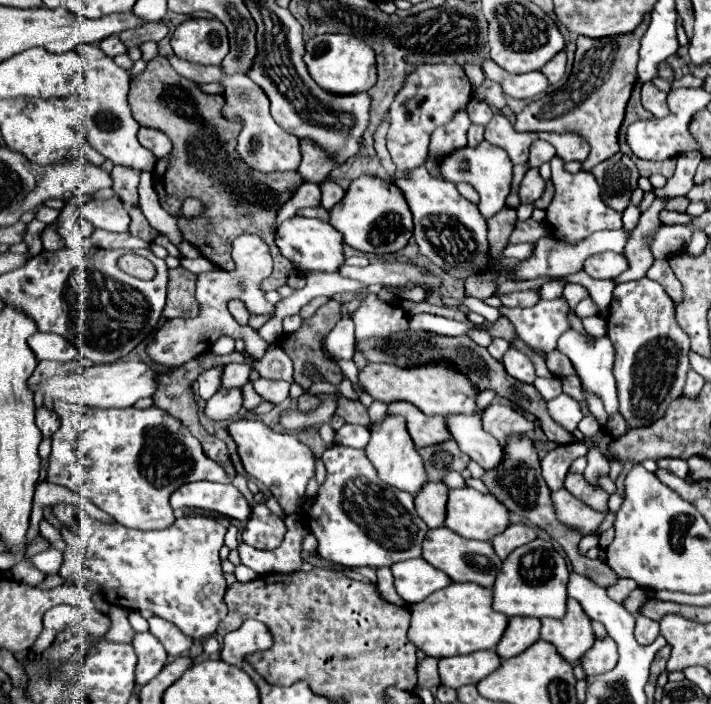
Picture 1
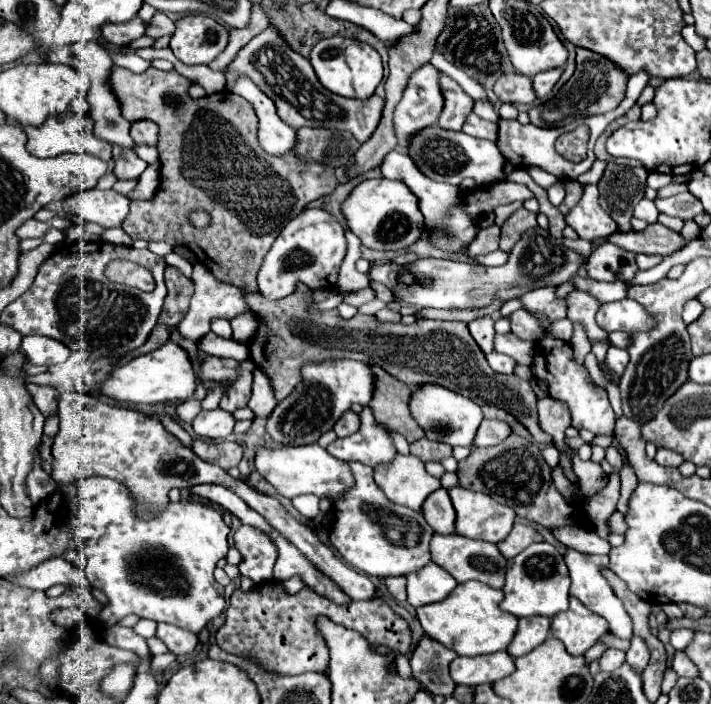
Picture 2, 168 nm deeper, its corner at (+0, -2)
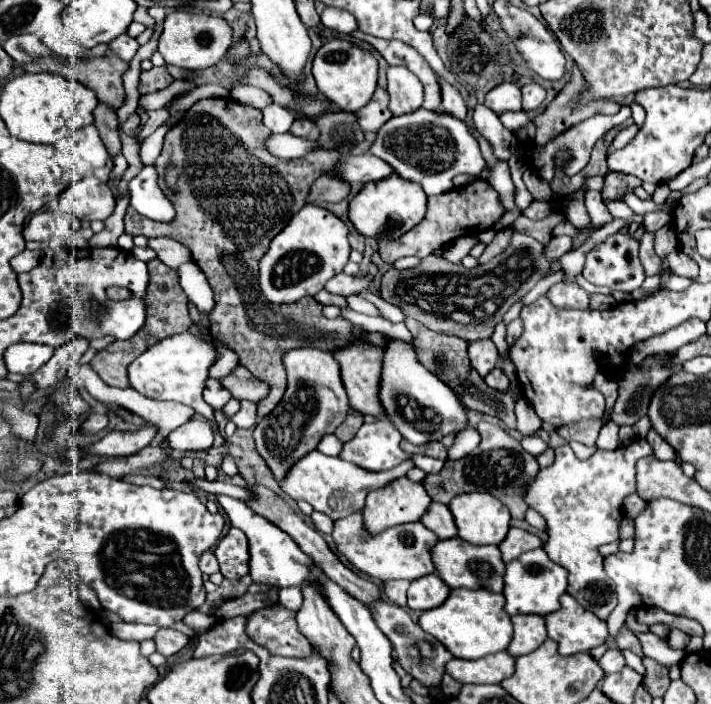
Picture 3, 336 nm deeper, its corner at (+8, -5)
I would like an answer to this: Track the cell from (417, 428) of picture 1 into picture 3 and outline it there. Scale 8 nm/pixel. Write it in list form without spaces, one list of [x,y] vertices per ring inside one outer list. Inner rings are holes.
[[[354,343],[348,345],[340,351],[334,353],[334,357],[340,363],[342,369],[342,381],[350,397],[350,405],[360,411],[362,415],[372,415],[378,419],[386,417],[386,411],[380,403],[380,381],[382,381],[382,361],[384,361],[384,351],[376,345],[370,343]]]

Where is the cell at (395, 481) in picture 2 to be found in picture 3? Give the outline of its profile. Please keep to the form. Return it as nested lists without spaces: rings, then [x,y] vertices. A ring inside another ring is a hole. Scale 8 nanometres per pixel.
[[[398,477],[382,489],[374,489],[366,497],[364,523],[370,533],[380,533],[392,525],[420,521],[432,499],[422,483]]]

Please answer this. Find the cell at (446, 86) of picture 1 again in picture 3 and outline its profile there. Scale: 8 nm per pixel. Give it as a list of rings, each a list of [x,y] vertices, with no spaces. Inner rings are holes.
[[[388,67],[388,93],[392,115],[412,113],[424,103],[424,89],[420,79],[404,67]]]

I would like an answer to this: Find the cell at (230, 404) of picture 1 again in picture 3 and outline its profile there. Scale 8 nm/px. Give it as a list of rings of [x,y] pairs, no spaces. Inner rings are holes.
[[[200,417],[186,421],[168,435],[168,445],[178,451],[200,451],[208,449],[212,443],[214,443],[212,423]]]

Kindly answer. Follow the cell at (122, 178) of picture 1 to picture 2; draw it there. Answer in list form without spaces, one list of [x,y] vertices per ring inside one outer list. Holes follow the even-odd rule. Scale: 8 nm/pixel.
[[[112,146],[112,154],[114,154],[114,162],[116,162],[114,174],[118,176],[118,180],[138,178],[148,166],[132,150],[120,150],[120,146]]]

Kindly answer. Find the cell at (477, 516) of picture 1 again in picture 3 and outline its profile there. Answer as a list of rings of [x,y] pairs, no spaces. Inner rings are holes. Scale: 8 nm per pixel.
[[[462,493],[456,495],[450,503],[448,503],[454,519],[456,519],[456,527],[458,527],[458,537],[474,543],[474,545],[498,545],[508,529],[510,529],[510,513],[508,509],[496,501],[496,497],[488,495],[488,493]]]

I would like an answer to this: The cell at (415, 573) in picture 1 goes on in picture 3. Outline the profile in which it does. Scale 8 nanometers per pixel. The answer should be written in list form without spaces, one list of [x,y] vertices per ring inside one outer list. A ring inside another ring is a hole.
[[[432,573],[428,577],[420,577],[410,583],[408,607],[418,611],[434,609],[448,597],[448,593],[450,593],[450,587],[444,585],[444,581],[440,581],[438,575]]]

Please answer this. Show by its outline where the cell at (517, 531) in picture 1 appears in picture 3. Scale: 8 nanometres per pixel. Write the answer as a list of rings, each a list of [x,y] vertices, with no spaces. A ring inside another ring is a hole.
[[[510,527],[508,537],[506,537],[498,547],[500,547],[500,551],[502,551],[502,559],[504,559],[504,563],[508,563],[508,561],[520,557],[520,553],[524,553],[524,551],[542,547],[542,541],[540,541],[536,535],[524,531],[524,529]]]

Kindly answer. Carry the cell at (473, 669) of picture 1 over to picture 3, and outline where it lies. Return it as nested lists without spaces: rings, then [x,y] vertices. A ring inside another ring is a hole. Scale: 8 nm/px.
[[[506,651],[476,659],[476,661],[466,661],[466,659],[452,659],[446,665],[446,673],[452,675],[458,683],[468,685],[480,685],[480,683],[500,683],[502,679],[510,677],[514,673],[514,657],[508,655]]]

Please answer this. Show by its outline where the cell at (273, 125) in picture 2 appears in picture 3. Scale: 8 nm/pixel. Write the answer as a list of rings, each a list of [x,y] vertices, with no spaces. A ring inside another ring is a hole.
[[[270,103],[268,107],[264,107],[264,125],[272,133],[286,133],[290,129],[292,121],[294,121],[294,115],[288,109],[284,109],[276,103]]]

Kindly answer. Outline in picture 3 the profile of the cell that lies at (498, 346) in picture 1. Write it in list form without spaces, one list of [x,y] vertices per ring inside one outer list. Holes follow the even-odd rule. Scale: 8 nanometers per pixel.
[[[496,365],[496,367],[484,377],[484,381],[486,381],[492,389],[500,389],[500,391],[506,391],[508,385],[510,385],[510,381],[508,381],[508,377],[506,377],[506,373],[504,373],[504,369],[502,369],[500,365]]]

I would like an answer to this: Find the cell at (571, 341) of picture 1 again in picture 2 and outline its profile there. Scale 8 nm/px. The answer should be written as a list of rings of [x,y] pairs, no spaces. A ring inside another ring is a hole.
[[[610,346],[608,348],[608,356],[606,356],[606,366],[614,372],[614,378],[608,378],[608,380],[616,382],[622,376],[626,364],[628,364],[628,352],[626,350],[620,350],[616,346]]]

